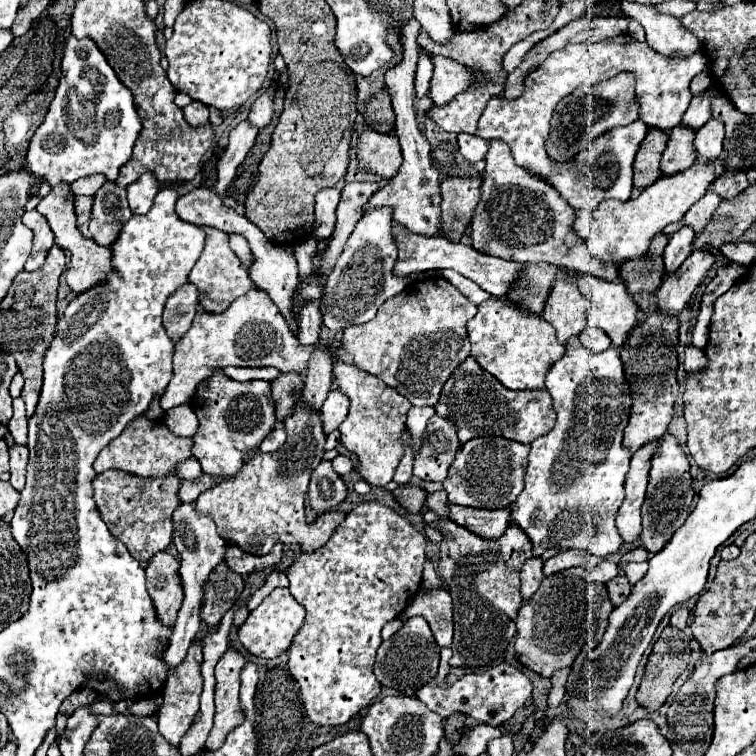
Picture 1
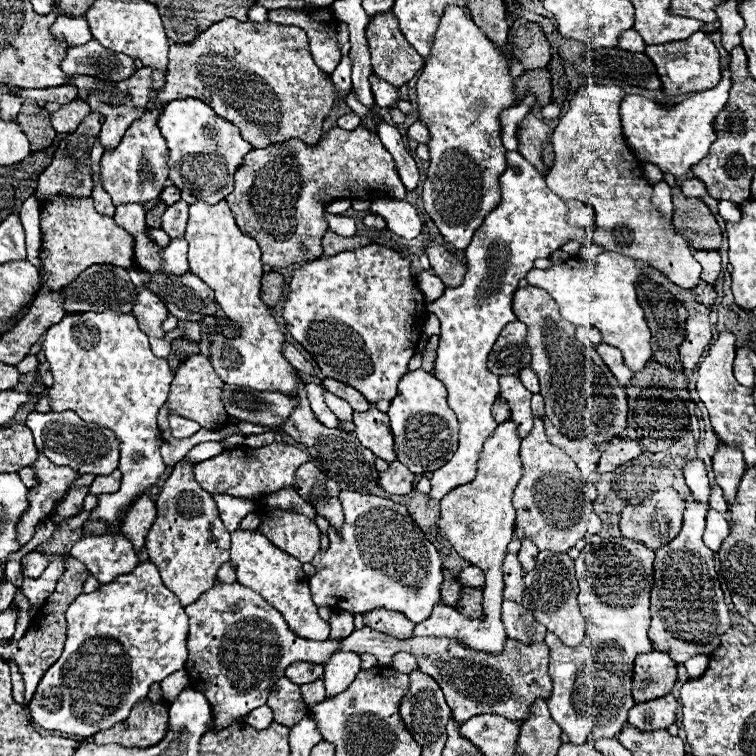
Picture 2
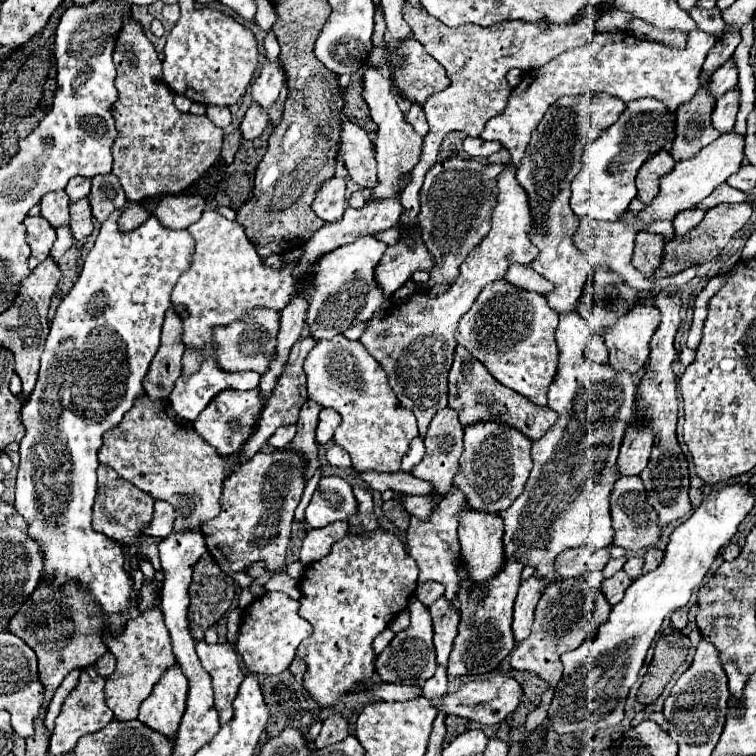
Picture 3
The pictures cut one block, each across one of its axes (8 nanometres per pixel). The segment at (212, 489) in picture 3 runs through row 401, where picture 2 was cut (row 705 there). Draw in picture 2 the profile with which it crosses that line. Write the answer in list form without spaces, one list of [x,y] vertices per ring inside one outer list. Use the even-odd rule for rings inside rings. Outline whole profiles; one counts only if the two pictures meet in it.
[[[144,700],[136,704],[130,712],[130,718],[106,732],[94,734],[96,744],[120,744],[126,748],[144,748],[162,740],[168,728],[168,702],[166,704],[150,704]]]

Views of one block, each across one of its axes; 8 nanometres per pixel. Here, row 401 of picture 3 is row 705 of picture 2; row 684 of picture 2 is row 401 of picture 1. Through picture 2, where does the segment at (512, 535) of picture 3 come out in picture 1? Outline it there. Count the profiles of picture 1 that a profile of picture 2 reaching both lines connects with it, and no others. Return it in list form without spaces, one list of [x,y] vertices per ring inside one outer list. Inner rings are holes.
[[[574,336],[566,344],[566,354],[550,368],[546,376],[546,390],[554,400],[558,418],[546,436],[532,442],[524,490],[510,508],[510,524],[524,530],[532,542],[534,556],[544,554],[548,548],[578,548],[594,556],[610,556],[618,552],[622,544],[620,534],[616,534],[618,530],[614,526],[614,518],[624,498],[624,476],[630,462],[630,452],[622,446],[622,434],[628,424],[632,398],[630,386],[624,378],[620,354],[614,348],[608,348],[606,354],[590,354],[590,350],[582,346],[580,336]]]

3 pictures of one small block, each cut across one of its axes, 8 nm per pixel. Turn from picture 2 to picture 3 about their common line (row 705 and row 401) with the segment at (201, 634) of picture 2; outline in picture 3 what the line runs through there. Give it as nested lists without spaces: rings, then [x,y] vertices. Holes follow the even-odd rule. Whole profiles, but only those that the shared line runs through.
[[[258,388],[248,390],[248,392],[222,390],[210,400],[206,410],[202,410],[198,414],[198,418],[194,420],[194,428],[210,446],[216,448],[218,454],[228,456],[232,452],[238,452],[240,446],[248,440],[262,410],[264,410],[264,398],[262,398],[262,392]]]

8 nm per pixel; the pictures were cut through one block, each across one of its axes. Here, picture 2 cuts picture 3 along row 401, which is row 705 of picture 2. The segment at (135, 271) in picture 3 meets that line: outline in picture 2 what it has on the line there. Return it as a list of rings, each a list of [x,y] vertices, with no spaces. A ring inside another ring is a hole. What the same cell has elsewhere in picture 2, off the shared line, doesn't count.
[[[140,562],[132,572],[120,574],[108,584],[100,584],[100,588],[90,594],[80,594],[70,604],[66,620],[68,638],[64,652],[44,674],[28,706],[32,720],[46,730],[90,738],[96,732],[124,722],[132,706],[146,700],[154,682],[162,682],[172,672],[184,668],[188,656],[188,616],[178,598],[162,584],[158,568],[152,562]]]

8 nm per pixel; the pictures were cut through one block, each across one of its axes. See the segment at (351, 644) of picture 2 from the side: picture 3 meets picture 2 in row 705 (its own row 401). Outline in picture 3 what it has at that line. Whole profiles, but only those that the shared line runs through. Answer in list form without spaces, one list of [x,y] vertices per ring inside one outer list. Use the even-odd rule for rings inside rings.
[[[458,346],[454,352],[454,364],[448,374],[448,406],[458,412],[462,428],[476,424],[480,420],[486,422],[502,422],[514,426],[530,440],[540,440],[548,428],[556,422],[558,414],[550,406],[536,406],[526,396],[502,386],[496,378],[486,370],[482,362],[478,362],[466,348]]]

